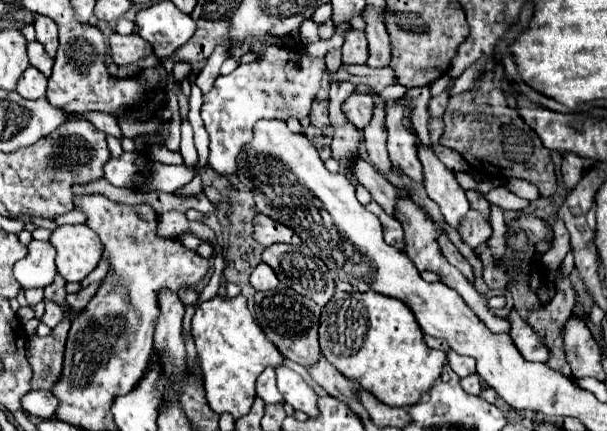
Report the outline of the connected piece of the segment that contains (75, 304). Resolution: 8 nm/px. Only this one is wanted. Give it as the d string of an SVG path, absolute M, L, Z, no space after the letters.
M87 287L87 289L81 289L79 293L73 293L73 295L67 295L67 303L69 303L69 307L73 307L75 311L79 311L79 309L83 309L85 305L87 305L87 301L91 299L95 295L95 287Z

